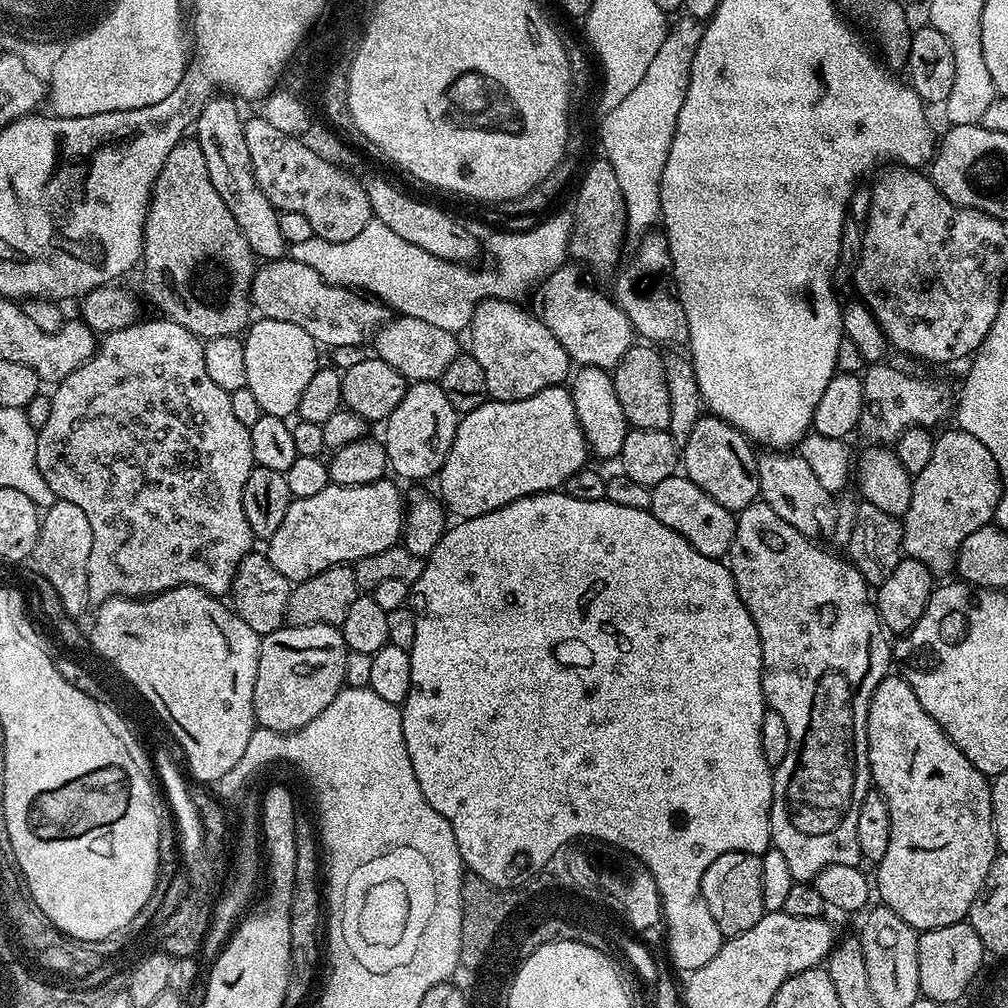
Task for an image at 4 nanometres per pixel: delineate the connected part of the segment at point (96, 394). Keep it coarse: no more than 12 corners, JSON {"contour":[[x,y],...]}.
{"contour":[[167,318],[55,385],[88,599],[231,593],[249,428]]}

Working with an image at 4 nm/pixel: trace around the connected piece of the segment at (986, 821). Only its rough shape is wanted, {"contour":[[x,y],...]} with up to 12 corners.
{"contour":[[899,674],[868,707],[890,810],[875,887],[961,923],[998,855],[992,785]]}

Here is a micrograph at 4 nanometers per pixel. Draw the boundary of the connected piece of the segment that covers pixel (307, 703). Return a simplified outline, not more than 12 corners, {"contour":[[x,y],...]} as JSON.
{"contour":[[334,624],[261,636],[257,725],[297,732],[345,687]]}

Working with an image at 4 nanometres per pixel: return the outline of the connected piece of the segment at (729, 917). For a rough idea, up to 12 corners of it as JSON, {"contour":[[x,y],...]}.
{"contour":[[755,852],[710,862],[702,898],[721,937],[764,916]]}

